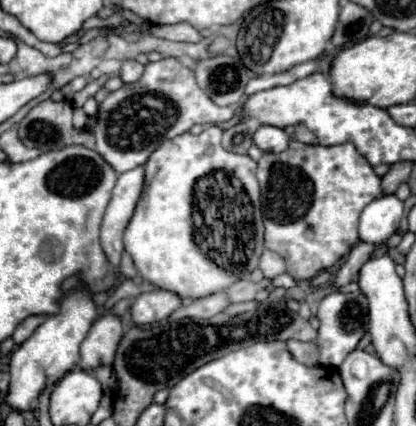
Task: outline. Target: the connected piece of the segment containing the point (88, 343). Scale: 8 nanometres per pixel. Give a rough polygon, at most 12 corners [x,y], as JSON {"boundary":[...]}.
{"boundary":[[107,310],[81,344],[79,366],[109,366],[123,338],[121,318]]}

